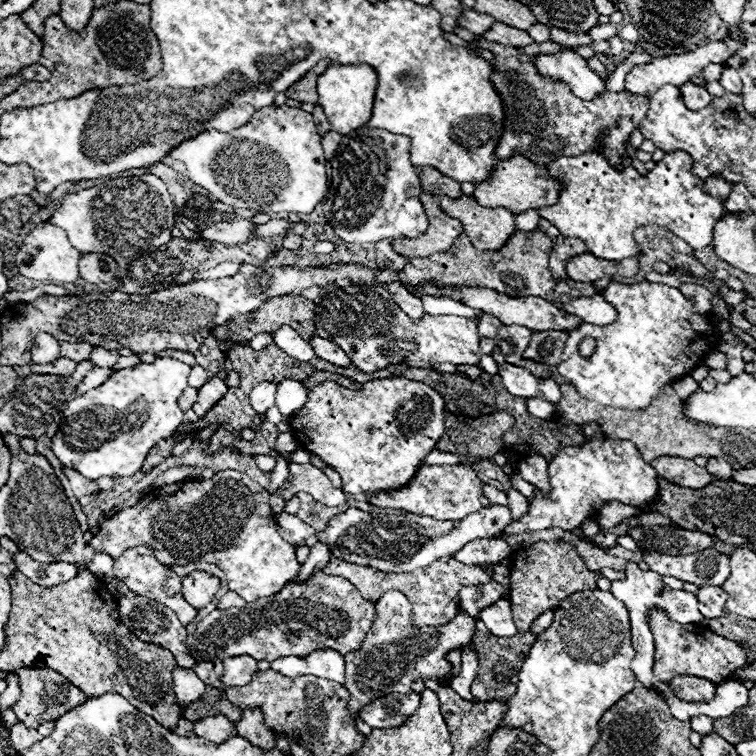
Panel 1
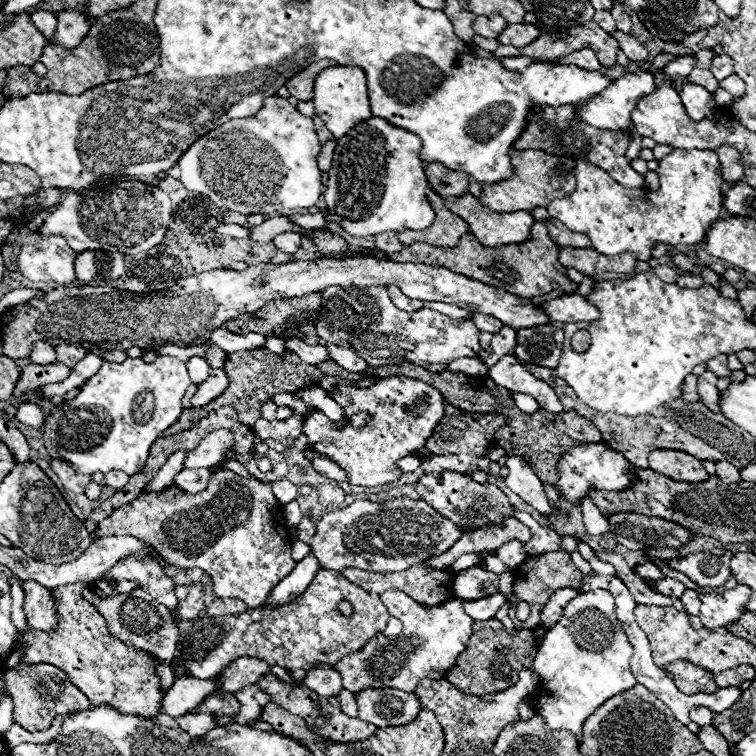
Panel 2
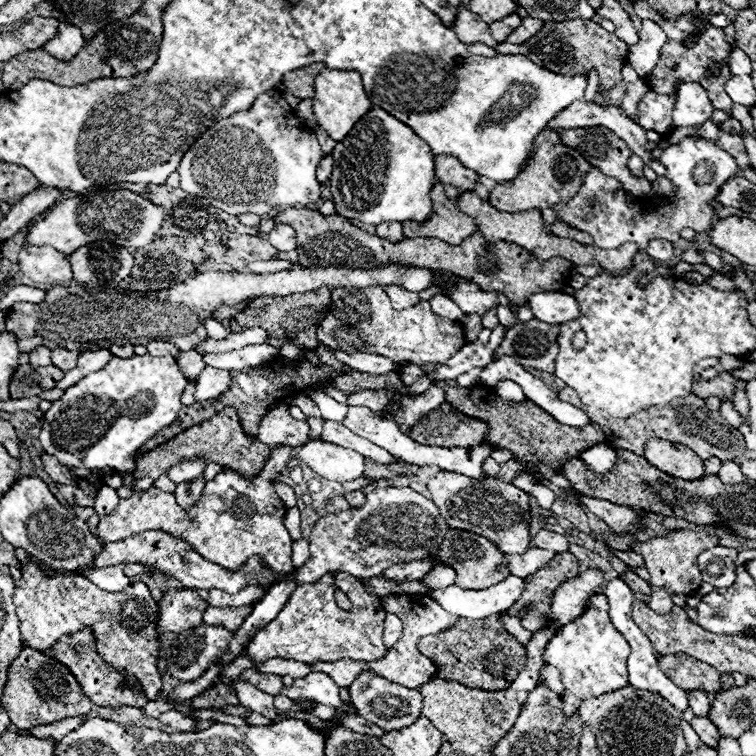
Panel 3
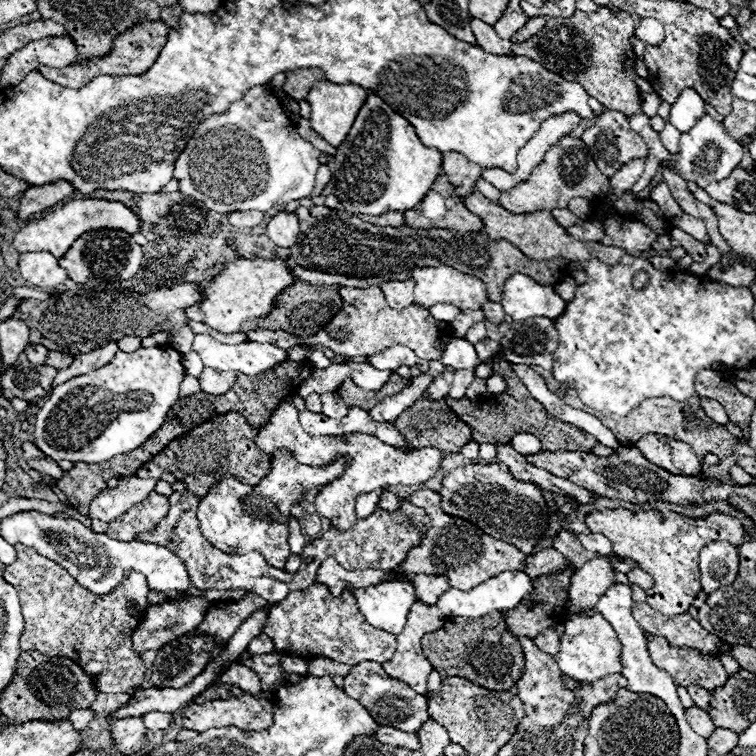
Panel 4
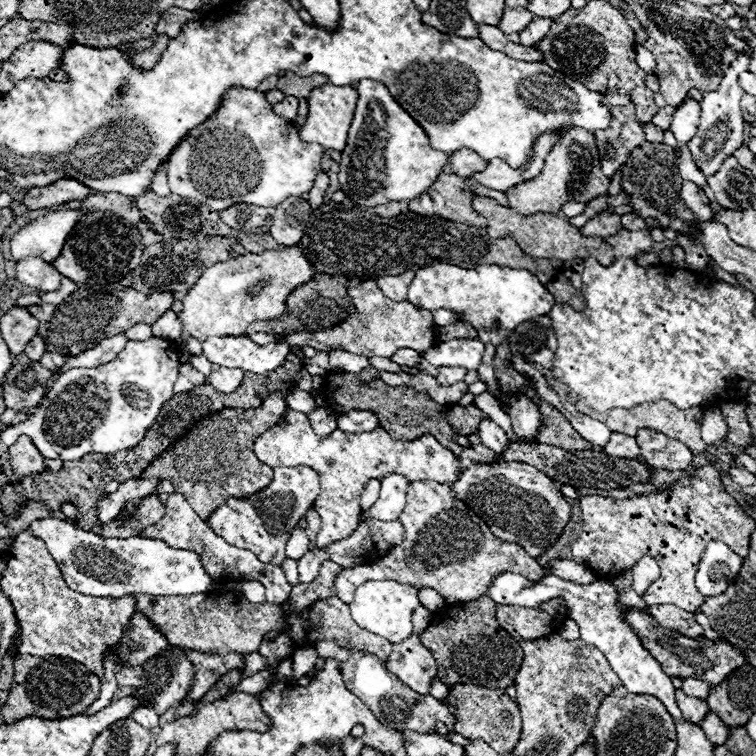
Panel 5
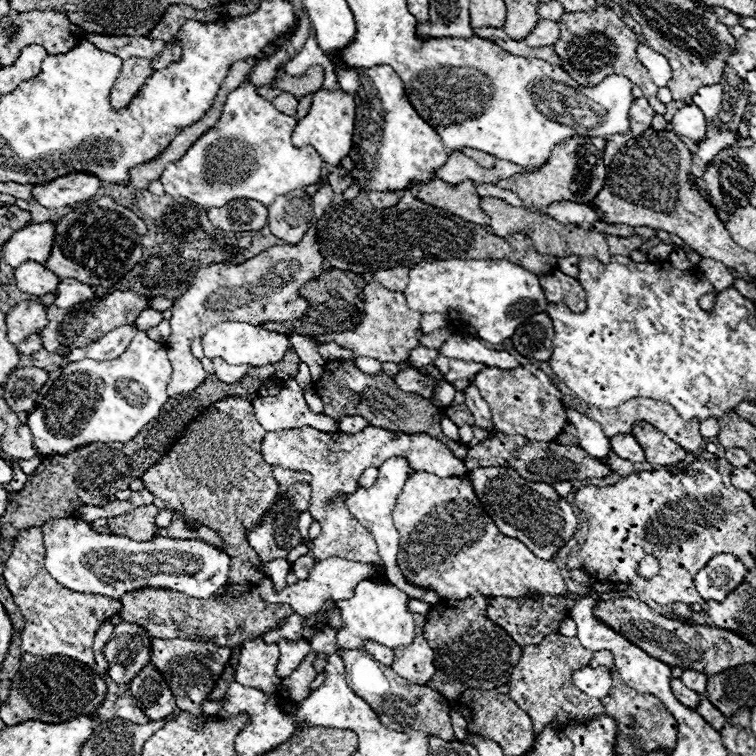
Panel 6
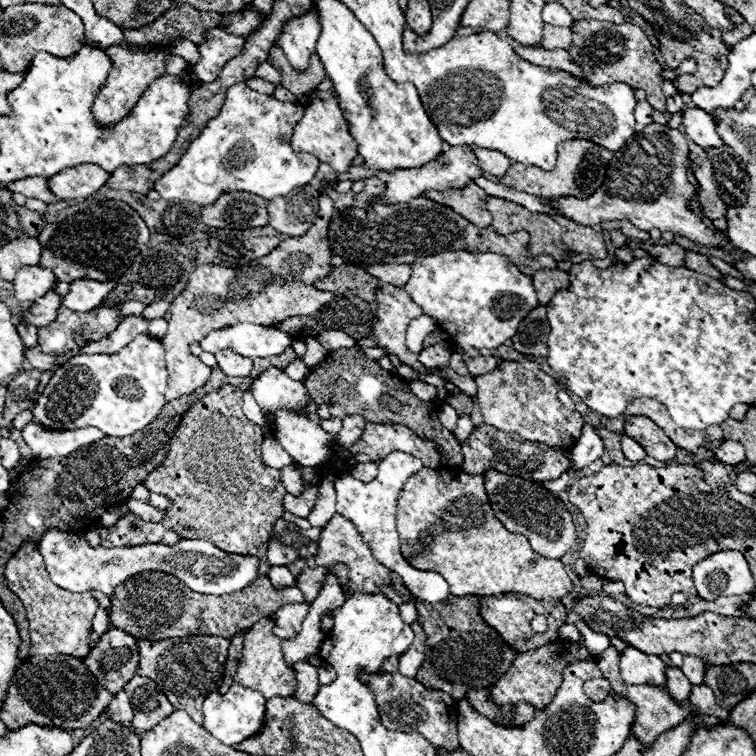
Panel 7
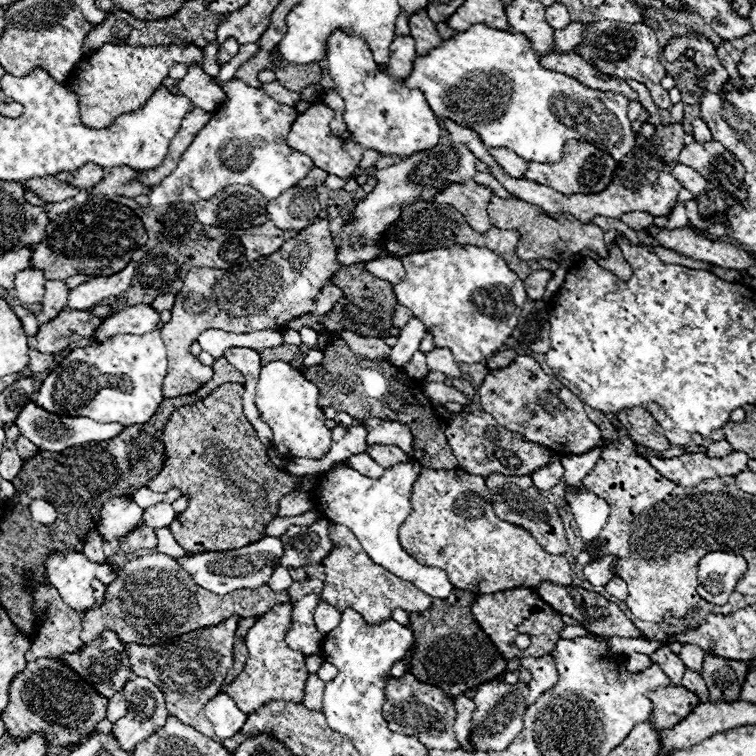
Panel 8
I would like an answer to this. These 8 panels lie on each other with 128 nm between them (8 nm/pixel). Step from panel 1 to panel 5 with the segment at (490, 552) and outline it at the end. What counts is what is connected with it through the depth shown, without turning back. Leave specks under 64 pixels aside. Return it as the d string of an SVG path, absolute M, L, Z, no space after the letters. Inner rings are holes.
M422 588L420 592L418 592L418 598L420 598L420 604L424 606L424 608L428 608L428 610L432 610L432 612L436 612L436 610L440 610L442 606L444 606L444 598L436 592L436 590L432 590L432 588Z

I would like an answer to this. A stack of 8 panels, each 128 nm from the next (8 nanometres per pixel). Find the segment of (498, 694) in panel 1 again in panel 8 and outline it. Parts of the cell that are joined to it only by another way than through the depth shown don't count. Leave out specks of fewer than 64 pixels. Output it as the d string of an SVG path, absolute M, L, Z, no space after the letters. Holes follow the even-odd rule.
M452 590L452 596L446 600L434 600L432 608L424 610L428 616L410 612L410 628L414 632L414 656L412 656L412 674L426 684L432 684L450 696L460 696L466 690L480 686L488 680L494 680L506 670L504 656L494 648L494 642L478 626L476 618L470 612L476 594L468 590Z

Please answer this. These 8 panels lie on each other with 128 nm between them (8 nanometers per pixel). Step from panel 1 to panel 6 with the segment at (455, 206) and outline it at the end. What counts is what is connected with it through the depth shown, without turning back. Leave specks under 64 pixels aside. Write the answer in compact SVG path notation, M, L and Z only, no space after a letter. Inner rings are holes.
M498 198L480 200L480 208L490 216L492 234L508 236L508 234L514 234L514 232L524 232L526 236L530 236L536 252L552 254L556 258L566 258L568 254L594 256L602 264L608 264L608 260L610 260L610 250L606 246L604 234L598 234L598 232L592 232L592 230L582 230L576 224L560 224L552 216L546 216L546 214L540 214L540 212L530 212L528 208L514 208L510 204L504 204L504 200L498 200Z

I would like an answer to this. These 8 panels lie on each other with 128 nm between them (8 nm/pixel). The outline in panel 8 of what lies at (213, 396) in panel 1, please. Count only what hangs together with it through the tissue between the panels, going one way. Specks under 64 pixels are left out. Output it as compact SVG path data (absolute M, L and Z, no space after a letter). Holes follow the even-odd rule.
M228 348L228 352L224 352L224 358L242 372L242 376L246 378L244 382L244 390L256 390L256 382L260 376L260 354L256 350L248 350L248 348Z

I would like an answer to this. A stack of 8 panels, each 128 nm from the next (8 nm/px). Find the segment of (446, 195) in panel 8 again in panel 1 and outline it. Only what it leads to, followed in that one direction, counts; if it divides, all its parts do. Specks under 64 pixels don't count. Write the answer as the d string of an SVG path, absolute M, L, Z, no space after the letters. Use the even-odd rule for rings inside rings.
M422 194L420 202L424 204L424 210L428 212L432 224L428 226L428 232L416 240L392 240L394 252L404 258L426 258L434 252L448 252L454 240L464 232L460 220L450 218L440 210L436 196Z

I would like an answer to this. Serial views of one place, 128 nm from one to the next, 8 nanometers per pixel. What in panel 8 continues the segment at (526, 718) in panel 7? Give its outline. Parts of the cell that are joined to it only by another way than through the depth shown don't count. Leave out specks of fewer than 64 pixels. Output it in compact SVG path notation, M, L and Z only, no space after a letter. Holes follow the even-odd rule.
M532 656L524 657L521 659L522 668L528 670L532 674L534 682L530 684L530 694L528 694L528 700L524 702L526 708L532 706L538 696L552 688L558 680L558 672L556 672L556 666L552 662L552 656L542 656L542 658L532 658Z

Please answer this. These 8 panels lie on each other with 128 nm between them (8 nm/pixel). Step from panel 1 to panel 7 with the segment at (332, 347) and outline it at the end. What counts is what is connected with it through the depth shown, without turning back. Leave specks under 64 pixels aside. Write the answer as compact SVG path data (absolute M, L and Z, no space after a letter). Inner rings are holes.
M438 342L434 346L424 348L418 354L418 360L426 366L426 368L440 368L440 366L448 366L448 360L452 356L452 346L448 342Z

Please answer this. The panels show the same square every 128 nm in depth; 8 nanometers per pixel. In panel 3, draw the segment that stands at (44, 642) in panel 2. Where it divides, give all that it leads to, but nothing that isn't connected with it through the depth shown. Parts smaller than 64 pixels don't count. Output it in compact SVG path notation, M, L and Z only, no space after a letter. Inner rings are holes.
M82 628L80 632L76 632L72 636L62 636L56 646L52 646L50 650L44 650L42 654L52 656L54 660L60 660L64 666L68 666L72 676L76 676L78 684L84 688L84 694L96 706L110 706L110 708L132 706L132 708L142 708L144 704L148 704L148 698L146 698L142 686L138 684L138 680L134 676L128 678L128 682L126 682L124 674L120 674L116 668L112 668L108 662L104 662L98 656L92 628ZM124 684L128 684L128 686L124 686Z

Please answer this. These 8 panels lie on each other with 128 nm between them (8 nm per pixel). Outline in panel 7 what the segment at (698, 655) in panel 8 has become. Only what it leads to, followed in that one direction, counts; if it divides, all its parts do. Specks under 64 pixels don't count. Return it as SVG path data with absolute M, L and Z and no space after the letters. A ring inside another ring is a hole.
M684 656L682 672L684 672L684 676L688 676L688 680L690 680L692 684L704 684L706 666L704 666L704 662L698 660L696 656Z

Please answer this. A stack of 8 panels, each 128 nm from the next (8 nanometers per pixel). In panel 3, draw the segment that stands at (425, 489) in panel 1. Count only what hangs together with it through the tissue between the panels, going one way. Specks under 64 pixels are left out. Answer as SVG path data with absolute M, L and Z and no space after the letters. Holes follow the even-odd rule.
M442 470L428 480L428 492L450 528L480 534L492 540L504 554L524 554L530 548L530 496L512 484L502 482L498 476L478 482L462 474Z

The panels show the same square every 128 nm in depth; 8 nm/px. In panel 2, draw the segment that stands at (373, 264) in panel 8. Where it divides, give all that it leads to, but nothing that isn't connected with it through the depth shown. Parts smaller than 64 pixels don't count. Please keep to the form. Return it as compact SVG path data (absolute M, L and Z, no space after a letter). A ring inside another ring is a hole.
M388 286L388 294L390 294L392 304L394 304L396 308L404 310L404 312L416 312L416 310L422 308L422 300L412 300L412 298L404 296L398 286Z

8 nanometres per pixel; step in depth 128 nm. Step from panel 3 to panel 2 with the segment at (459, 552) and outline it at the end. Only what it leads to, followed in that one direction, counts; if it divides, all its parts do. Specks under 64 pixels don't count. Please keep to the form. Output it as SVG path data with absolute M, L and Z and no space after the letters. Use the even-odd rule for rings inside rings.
M472 566L458 574L454 582L454 592L460 600L480 600L484 596L492 596L498 592L498 576Z

